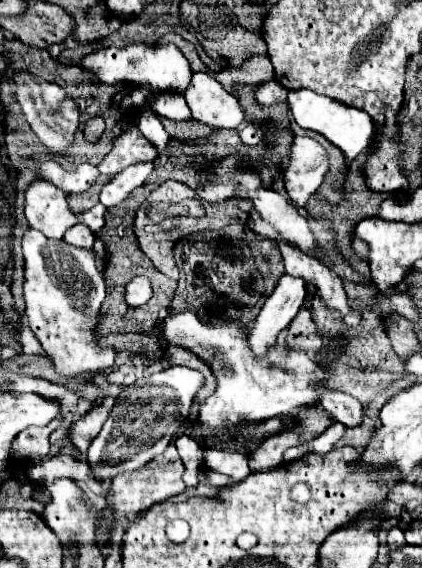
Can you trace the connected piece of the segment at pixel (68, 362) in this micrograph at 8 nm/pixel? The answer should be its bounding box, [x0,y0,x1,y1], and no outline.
[22,229,116,385]

